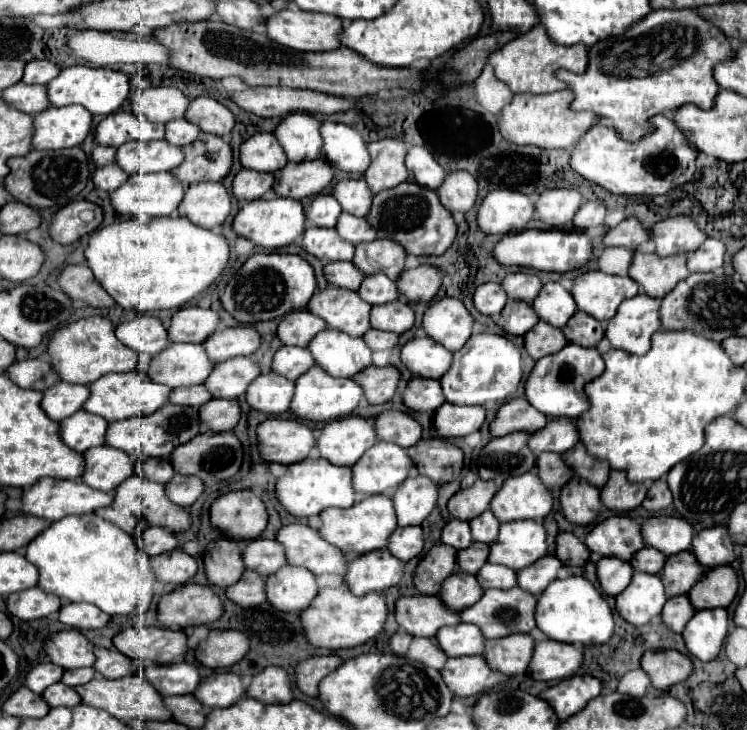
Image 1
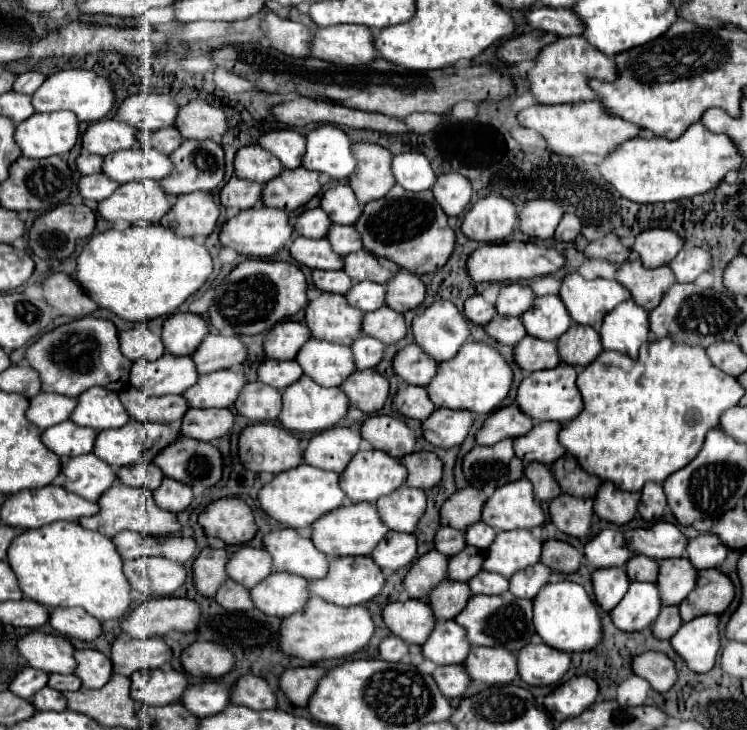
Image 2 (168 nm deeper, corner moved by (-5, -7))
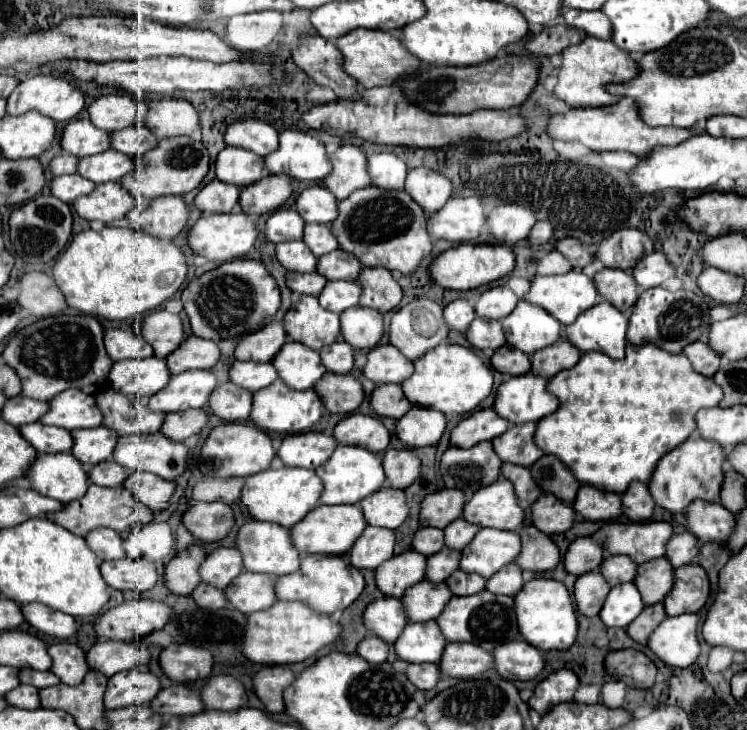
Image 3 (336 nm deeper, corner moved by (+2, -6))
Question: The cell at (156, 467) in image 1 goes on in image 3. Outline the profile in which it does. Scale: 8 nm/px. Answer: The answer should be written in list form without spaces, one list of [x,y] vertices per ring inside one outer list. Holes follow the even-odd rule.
[[[113,460],[97,464],[89,472],[89,480],[97,486],[123,486],[127,476],[129,476],[127,468],[121,468],[121,464]]]

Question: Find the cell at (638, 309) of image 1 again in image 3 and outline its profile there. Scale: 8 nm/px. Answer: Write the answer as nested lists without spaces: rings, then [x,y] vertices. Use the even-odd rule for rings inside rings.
[[[607,300],[597,302],[565,328],[567,338],[581,350],[597,350],[609,358],[625,358],[629,318]]]

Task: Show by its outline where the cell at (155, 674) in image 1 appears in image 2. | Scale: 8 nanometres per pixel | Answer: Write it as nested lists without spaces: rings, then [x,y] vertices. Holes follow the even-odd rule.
[[[152,669],[132,673],[130,681],[130,695],[136,703],[142,705],[170,705],[172,701],[178,701],[184,689],[188,687],[186,675],[174,669]]]

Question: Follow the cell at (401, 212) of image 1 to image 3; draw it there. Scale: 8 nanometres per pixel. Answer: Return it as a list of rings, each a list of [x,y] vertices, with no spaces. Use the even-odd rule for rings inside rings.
[[[369,186],[353,192],[339,202],[339,216],[331,222],[331,230],[337,236],[341,250],[355,254],[361,264],[369,268],[413,274],[433,250],[433,238],[427,232],[427,216],[405,190],[391,192]]]

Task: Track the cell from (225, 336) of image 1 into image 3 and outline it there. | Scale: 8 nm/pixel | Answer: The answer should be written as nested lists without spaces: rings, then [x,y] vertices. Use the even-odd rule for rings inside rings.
[[[189,336],[173,354],[167,356],[171,374],[187,370],[211,370],[221,360],[221,350],[213,340]]]

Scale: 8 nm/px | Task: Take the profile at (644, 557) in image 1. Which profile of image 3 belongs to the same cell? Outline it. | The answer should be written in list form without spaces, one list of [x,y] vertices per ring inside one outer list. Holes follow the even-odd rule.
[[[607,556],[601,564],[601,574],[611,586],[633,582],[633,576],[637,576],[637,564],[633,564],[629,556]]]

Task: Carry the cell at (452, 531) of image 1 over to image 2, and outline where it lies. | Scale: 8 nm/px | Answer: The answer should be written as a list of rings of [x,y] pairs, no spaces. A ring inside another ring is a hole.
[[[440,527],[434,537],[434,545],[436,545],[436,551],[444,553],[446,557],[452,557],[466,547],[464,533],[452,527]]]

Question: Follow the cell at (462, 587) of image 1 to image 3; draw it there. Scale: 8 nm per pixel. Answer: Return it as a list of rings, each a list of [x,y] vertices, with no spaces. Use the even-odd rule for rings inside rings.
[[[421,580],[421,584],[415,584],[405,592],[403,602],[411,622],[427,622],[435,620],[445,610],[449,598],[453,598],[453,592],[445,582]]]

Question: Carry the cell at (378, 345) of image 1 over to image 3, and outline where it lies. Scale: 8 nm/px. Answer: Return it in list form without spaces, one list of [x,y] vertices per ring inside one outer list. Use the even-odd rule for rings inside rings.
[[[337,340],[329,348],[321,348],[321,360],[327,370],[337,374],[349,374],[355,364],[355,350],[345,340]]]

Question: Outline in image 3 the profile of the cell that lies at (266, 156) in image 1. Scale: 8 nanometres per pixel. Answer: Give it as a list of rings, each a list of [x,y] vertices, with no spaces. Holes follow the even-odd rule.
[[[227,146],[217,156],[215,174],[221,182],[245,188],[265,176],[265,158],[245,148]]]

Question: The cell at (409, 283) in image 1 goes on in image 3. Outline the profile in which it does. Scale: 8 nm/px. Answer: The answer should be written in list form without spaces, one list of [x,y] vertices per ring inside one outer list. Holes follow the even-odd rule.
[[[363,268],[357,284],[361,284],[361,306],[375,308],[377,312],[389,312],[399,306],[403,290],[397,280],[385,268]]]

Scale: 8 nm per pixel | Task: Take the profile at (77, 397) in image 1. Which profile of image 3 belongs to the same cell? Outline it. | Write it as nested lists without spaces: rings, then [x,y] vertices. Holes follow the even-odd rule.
[[[27,396],[9,398],[7,404],[3,406],[3,418],[17,428],[23,424],[37,422],[41,416],[45,416],[45,412],[49,412],[49,402],[33,400]]]

